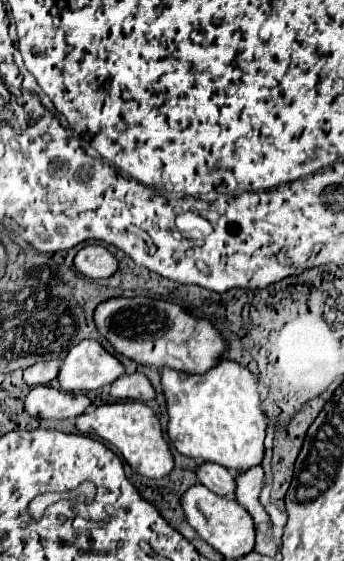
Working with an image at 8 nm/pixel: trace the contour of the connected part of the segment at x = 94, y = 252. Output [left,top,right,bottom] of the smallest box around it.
[75,245,117,279]

